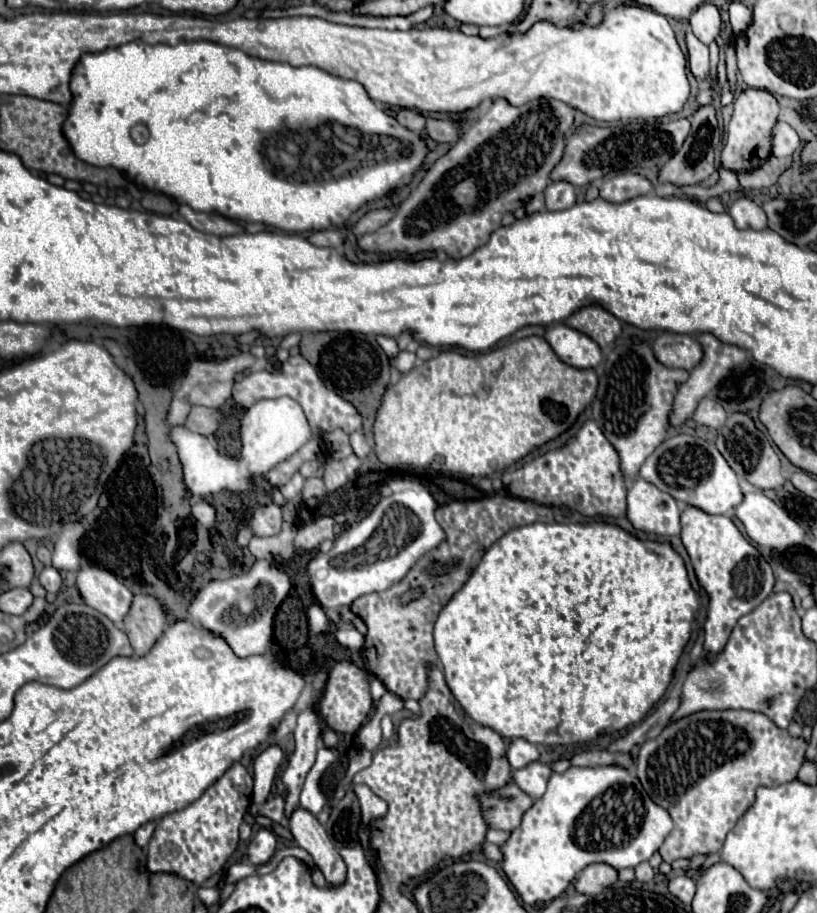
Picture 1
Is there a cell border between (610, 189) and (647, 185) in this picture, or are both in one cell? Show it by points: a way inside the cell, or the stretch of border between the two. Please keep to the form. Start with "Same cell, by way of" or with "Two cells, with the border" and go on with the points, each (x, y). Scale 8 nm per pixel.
Same cell, by way of (611, 197)

